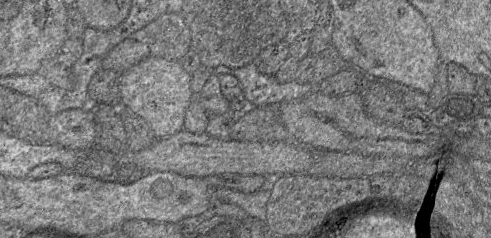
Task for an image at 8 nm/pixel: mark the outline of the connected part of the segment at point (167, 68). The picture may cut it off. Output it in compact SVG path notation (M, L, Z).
M150 57L121 73L120 105L143 118L156 139L166 138L183 129L185 111L194 97L190 84L191 74L183 69L180 61Z

